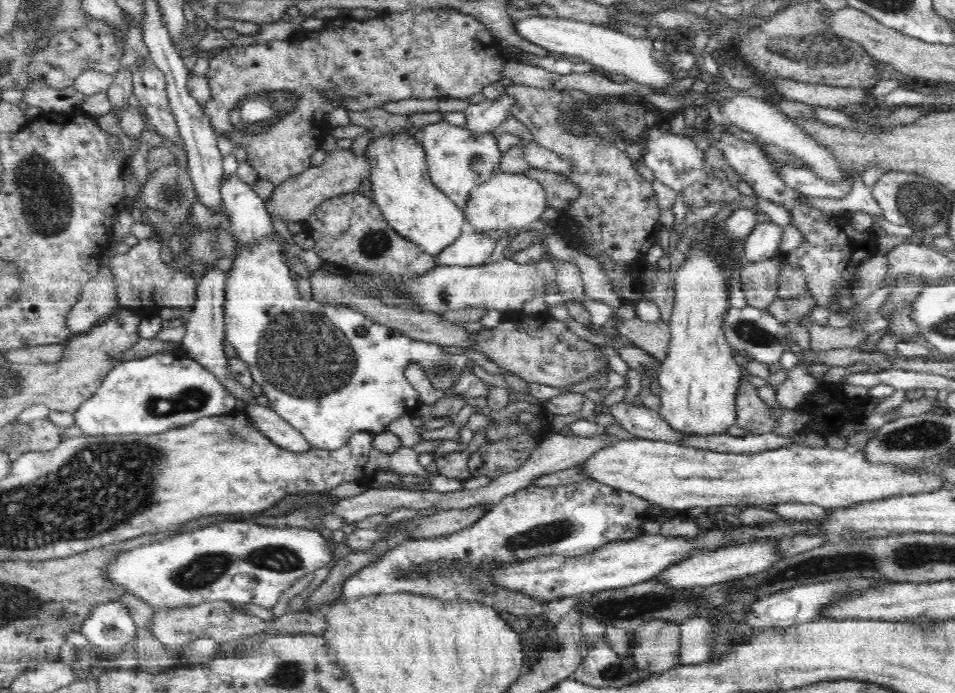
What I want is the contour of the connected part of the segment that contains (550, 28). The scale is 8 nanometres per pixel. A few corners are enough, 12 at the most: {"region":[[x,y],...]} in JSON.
{"region":[[545,13],[513,21],[524,40],[668,93],[653,40]]}

